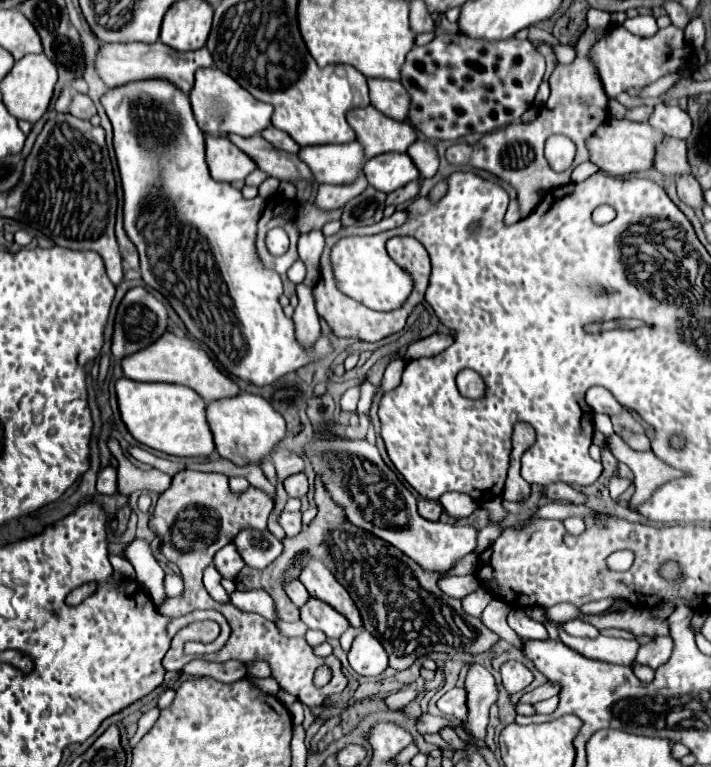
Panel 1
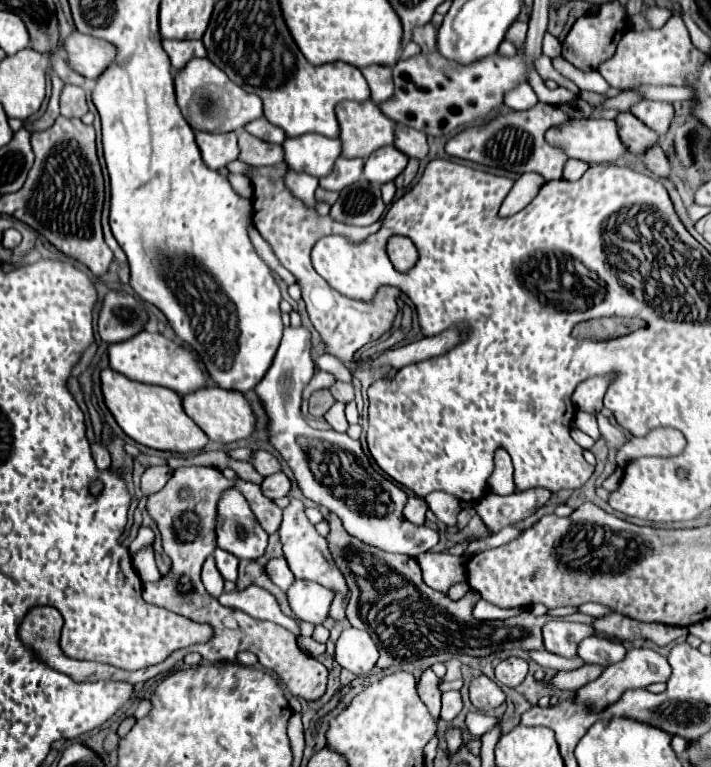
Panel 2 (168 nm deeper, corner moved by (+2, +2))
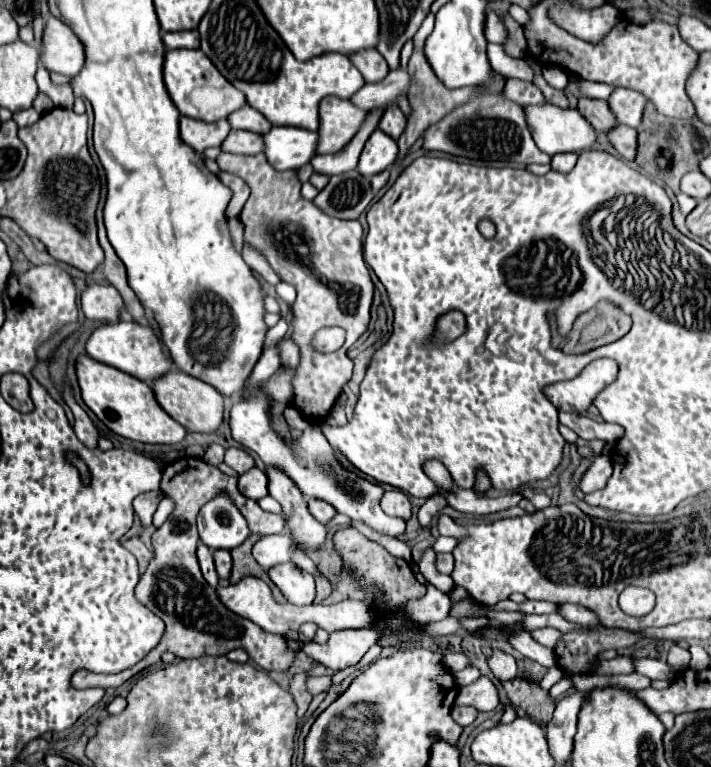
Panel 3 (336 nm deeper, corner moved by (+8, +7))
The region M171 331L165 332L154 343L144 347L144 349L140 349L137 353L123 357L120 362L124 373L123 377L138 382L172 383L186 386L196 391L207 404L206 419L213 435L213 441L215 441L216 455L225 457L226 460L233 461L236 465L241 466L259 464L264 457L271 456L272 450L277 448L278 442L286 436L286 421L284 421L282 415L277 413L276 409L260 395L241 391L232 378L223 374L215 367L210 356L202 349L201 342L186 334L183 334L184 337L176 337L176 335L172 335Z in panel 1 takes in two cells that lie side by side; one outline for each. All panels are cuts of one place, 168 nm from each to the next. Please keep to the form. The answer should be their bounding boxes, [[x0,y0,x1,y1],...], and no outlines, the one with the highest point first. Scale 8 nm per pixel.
[[120,331,241,404],[206,391,286,465]]

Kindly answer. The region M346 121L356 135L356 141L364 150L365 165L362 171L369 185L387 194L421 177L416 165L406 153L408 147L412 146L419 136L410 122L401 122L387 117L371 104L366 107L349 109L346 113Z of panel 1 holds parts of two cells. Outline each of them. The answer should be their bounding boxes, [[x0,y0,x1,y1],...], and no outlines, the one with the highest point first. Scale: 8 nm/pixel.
[[346,104,419,160],[362,153,420,193]]

